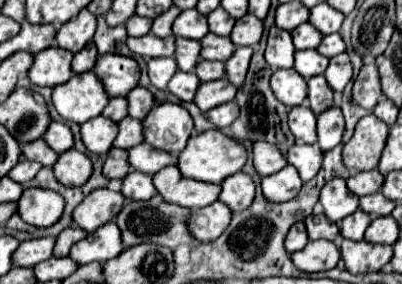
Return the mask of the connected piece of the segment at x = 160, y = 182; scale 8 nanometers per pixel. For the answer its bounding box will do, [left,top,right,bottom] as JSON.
[154,166,220,210]

